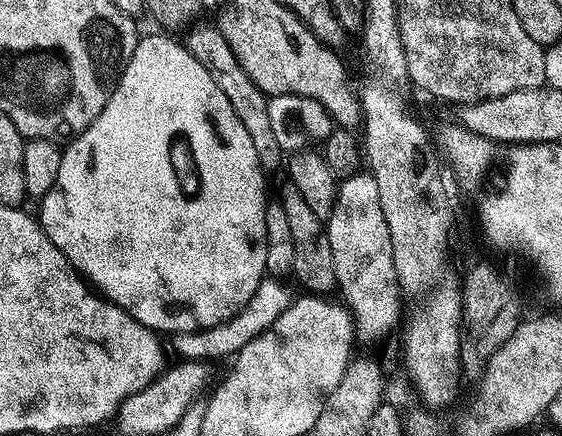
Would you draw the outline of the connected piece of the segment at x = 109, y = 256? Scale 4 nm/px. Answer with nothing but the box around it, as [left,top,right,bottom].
[37,33,269,333]

